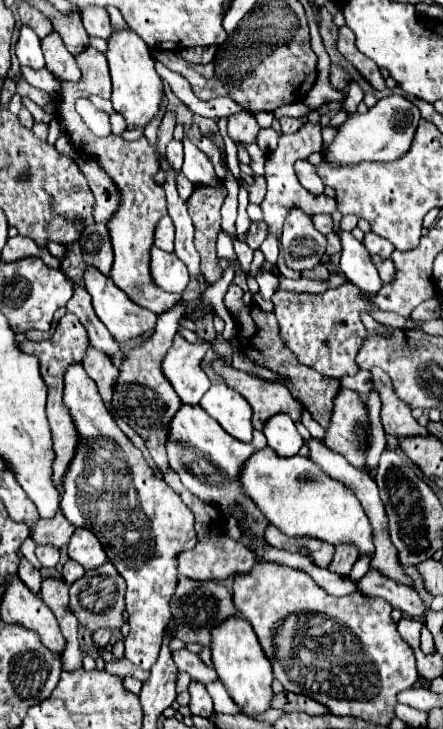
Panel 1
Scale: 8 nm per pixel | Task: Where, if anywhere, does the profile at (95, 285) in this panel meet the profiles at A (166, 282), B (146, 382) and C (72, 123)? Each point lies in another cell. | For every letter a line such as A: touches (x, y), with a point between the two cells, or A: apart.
A: apart
B: touches (154, 325)
C: touches (130, 297)

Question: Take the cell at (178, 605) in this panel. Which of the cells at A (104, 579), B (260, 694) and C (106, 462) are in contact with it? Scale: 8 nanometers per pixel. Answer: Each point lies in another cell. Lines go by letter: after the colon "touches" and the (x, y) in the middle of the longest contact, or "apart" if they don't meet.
A: apart
B: touches (217, 625)
C: touches (172, 595)

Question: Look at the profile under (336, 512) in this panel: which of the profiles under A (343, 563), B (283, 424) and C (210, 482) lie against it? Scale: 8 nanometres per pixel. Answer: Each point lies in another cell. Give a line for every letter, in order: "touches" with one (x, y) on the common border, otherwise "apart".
A: touches (352, 544)
B: touches (279, 454)
C: touches (245, 494)

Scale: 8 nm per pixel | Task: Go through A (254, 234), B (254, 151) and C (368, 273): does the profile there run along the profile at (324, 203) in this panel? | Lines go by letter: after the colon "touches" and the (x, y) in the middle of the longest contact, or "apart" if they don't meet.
A: touches (266, 235)
B: touches (264, 165)
C: apart

